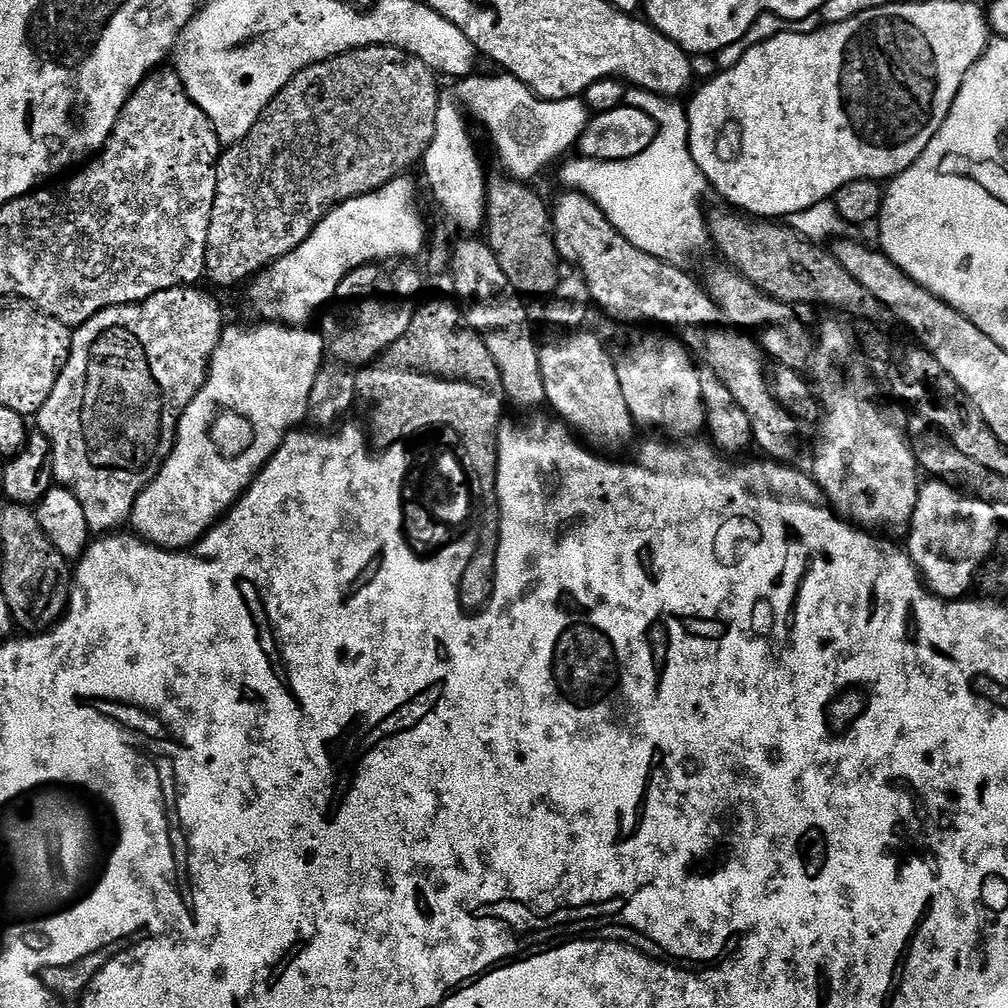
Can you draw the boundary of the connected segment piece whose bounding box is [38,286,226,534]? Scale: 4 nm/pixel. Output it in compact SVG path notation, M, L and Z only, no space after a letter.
M185 286L183 288L171 288L162 290L150 298L140 301L139 304L119 304L117 308L102 310L94 318L90 318L85 324L79 325L72 333L72 349L68 355L68 361L64 369L60 371L58 382L46 398L42 410L38 413L40 420L39 431L52 444L52 474L55 483L62 488L68 488L78 502L82 502L82 510L86 514L88 531L92 534L112 534L123 524L127 525L132 518L132 507L136 504L140 491L156 477L165 456L172 452L172 445L176 441L176 427L180 424L182 414L190 402L202 390L202 386L208 377L208 367L212 361L214 350L222 338L226 321L220 304L208 292L199 292L196 286Z

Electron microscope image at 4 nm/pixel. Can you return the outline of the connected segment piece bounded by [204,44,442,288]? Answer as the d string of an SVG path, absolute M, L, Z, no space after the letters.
M375 44L369 48L355 48L349 52L343 52L340 56L331 57L326 61L306 66L300 72L296 72L278 90L278 94L265 106L264 112L254 122L250 134L242 138L237 144L225 147L220 153L220 161L216 163L216 197L214 198L214 210L210 214L210 230L206 238L206 262L204 270L207 279L216 284L228 288L234 284L240 284L244 279L255 277L264 271L268 265L278 258L290 254L306 238L310 238L312 231L326 218L326 214L332 208L336 208L342 202L350 198L365 196L376 192L382 186L386 186L391 180L403 176L409 170L421 163L427 154L431 140L434 138L435 118L438 117L438 108L442 97L442 90L436 85L437 73L433 72L426 62L414 58L410 53L403 52L400 48L393 48L390 44Z

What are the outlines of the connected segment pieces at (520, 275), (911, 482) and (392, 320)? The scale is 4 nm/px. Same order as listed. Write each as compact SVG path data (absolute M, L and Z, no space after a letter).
M499 174L487 181L486 242L498 258L498 266L506 278L525 298L553 295L562 277L562 261L556 253L552 236L552 213L549 201L544 201L527 183Z
M832 380L818 396L822 401L820 437L816 440L816 461L810 472L829 505L843 519L865 530L907 529L912 522L922 480L916 477L918 458L908 446L903 430L896 428L895 422L874 401L868 400L868 388L860 380Z
M404 262L401 268L396 268L387 276L383 272L383 267L376 264L366 264L363 268L354 270L350 274L346 274L346 278L338 286L336 296L368 296L375 288L385 288L386 291L392 292L392 296L396 300L392 300L389 304L368 304L360 312L357 320L328 320L322 327L322 335L324 338L324 346L327 355L331 357L337 364L345 366L363 366L372 363L373 360L379 358L385 350L394 342L398 342L398 338L402 338L402 334L406 334L406 330L412 321L413 309L408 308L408 299L416 296L420 292L420 274L421 269L411 268L411 263Z

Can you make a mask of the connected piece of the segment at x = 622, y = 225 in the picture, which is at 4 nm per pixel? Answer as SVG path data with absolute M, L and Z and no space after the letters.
M641 88L627 89L624 93L625 107L642 110L654 119L656 134L654 142L642 150L642 154L634 154L629 160L618 162L602 162L601 160L585 160L575 158L564 165L560 172L564 175L564 188L573 192L581 192L596 203L598 210L606 214L606 218L620 231L638 250L646 254L654 254L654 258L662 258L668 264L683 265L684 260L691 258L695 252L709 247L708 221L706 208L703 208L704 195L709 195L708 179L698 170L697 163L689 150L689 124L685 105L673 97L656 95Z

